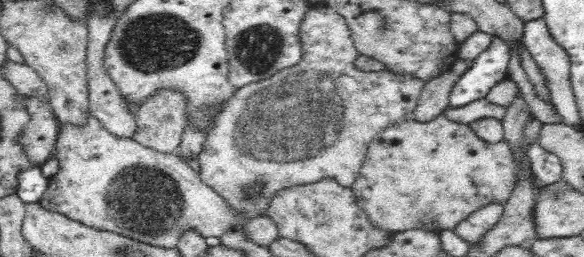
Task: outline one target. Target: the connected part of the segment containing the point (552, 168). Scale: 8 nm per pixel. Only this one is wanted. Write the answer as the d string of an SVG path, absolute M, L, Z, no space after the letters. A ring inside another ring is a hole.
M538 139L531 141L531 145L527 149L527 157L529 157L529 164L534 172L534 187L547 186L564 179L560 159L543 149L538 144Z

